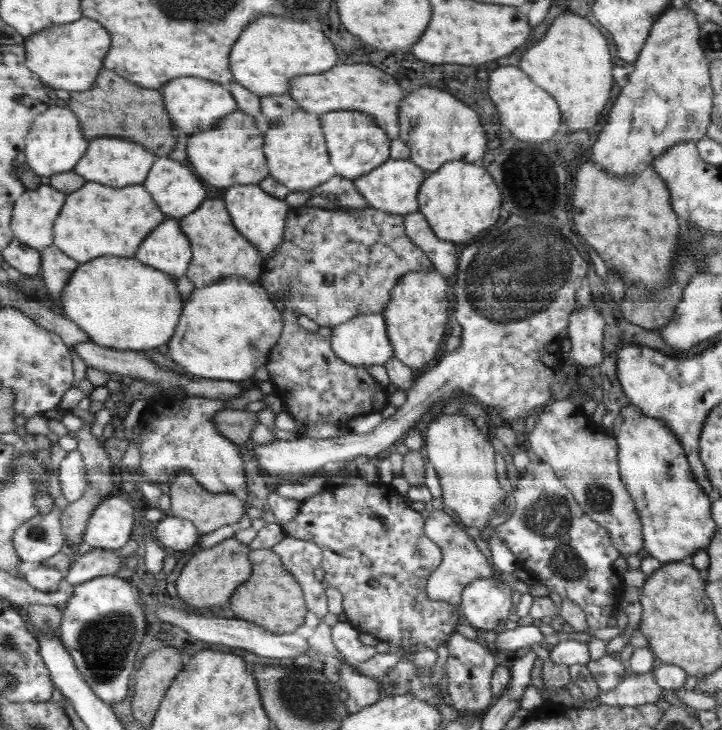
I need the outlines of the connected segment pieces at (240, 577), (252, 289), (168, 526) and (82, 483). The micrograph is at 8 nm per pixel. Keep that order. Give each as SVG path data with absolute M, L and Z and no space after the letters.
M233 537L225 539L214 547L203 549L191 556L183 567L177 581L178 598L184 600L189 607L210 608L216 604L224 604L242 583L250 578L253 563L250 559L251 550L248 544L240 543Z
M239 277L224 279L220 283L211 284L210 288L194 290L190 300L186 301L186 312L183 308L175 334L167 343L168 357L195 377L240 381L252 376L262 364L268 362L268 352L279 342L278 334L282 330L283 318L280 318L280 312L270 302L268 295L260 284Z
M168 514L158 522L156 532L157 542L163 547L167 546L183 552L197 546L198 537L201 535L190 520Z
M80 449L67 454L61 463L60 480L65 498L70 502L80 500L89 489L89 468Z

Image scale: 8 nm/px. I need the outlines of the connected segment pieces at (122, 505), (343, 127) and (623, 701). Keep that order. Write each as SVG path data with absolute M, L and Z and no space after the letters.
M112 494L95 511L85 534L90 548L118 550L133 538L136 510L130 498Z
M338 110L321 115L321 119L322 128L326 128L326 140L330 140L332 164L337 168L338 175L357 179L389 160L392 153L389 136L369 113Z
M651 672L646 674L631 673L618 684L617 688L610 692L600 691L594 698L601 705L619 706L642 706L655 703L660 700L662 690L657 686Z

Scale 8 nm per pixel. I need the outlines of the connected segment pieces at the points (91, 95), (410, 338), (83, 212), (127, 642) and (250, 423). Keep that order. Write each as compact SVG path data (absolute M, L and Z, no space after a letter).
M112 70L102 72L98 84L89 91L72 92L68 106L80 117L88 140L96 140L100 136L122 136L128 141L146 144L151 150L154 148L158 158L167 157L176 146L176 136L172 134L172 122L166 112L164 94L158 90L142 88Z
M413 271L393 288L389 306L383 312L388 324L394 356L416 370L436 356L438 344L444 338L450 316L450 284L443 274L434 271Z
M98 182L74 192L62 210L55 228L55 245L78 262L91 262L103 256L137 256L146 238L166 220L152 194L142 186L110 188Z
M117 575L96 577L74 587L74 598L63 612L62 641L98 696L112 704L122 702L130 694L132 676L139 669L138 653L149 631L143 593L133 582Z
M226 409L218 412L214 423L222 435L236 444L244 444L252 438L253 428L260 423L257 418L258 412Z

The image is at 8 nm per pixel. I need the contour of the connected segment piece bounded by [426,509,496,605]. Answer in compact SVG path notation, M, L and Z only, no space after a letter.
M435 510L426 517L426 532L430 532L430 540L438 540L442 548L446 548L446 560L441 560L442 568L430 575L430 596L434 600L445 600L449 604L461 604L461 596L466 587L476 579L496 577L492 574L492 568L488 566L486 556L476 548L474 540L454 524L454 520L446 514L446 510Z

